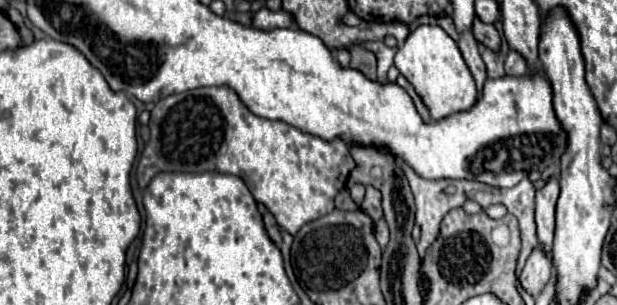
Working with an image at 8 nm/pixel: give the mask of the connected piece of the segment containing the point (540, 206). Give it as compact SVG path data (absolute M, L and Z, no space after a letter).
M550 179L544 189L536 193L536 227L538 227L538 243L542 251L548 255L554 239L554 213L556 201L560 195L560 187L556 179Z

